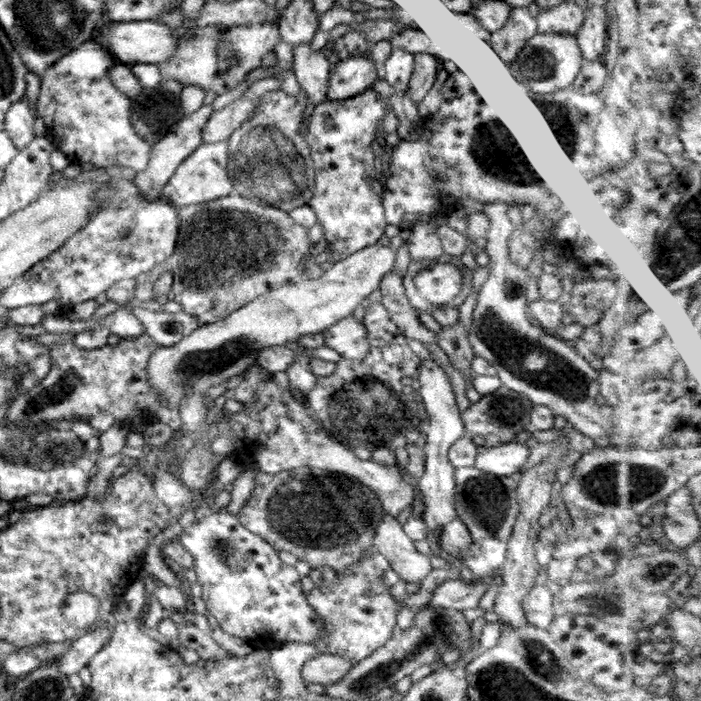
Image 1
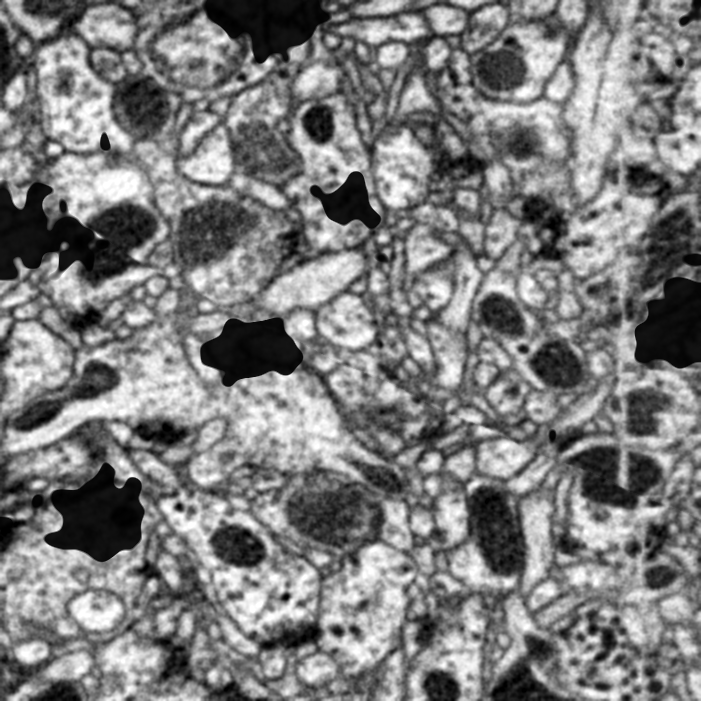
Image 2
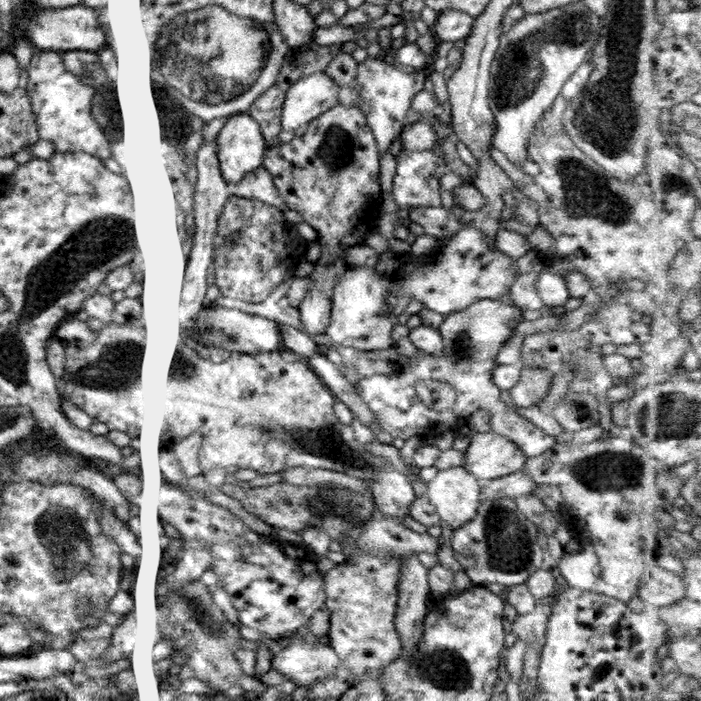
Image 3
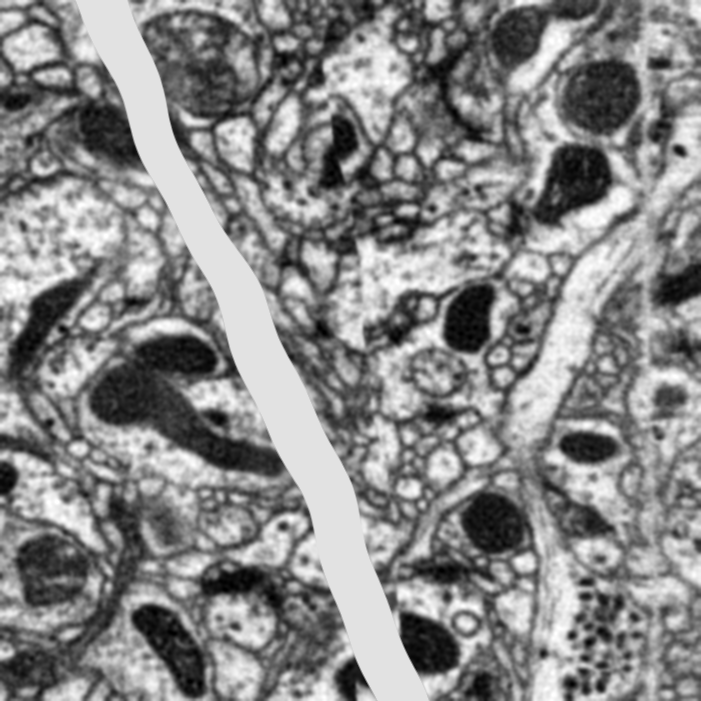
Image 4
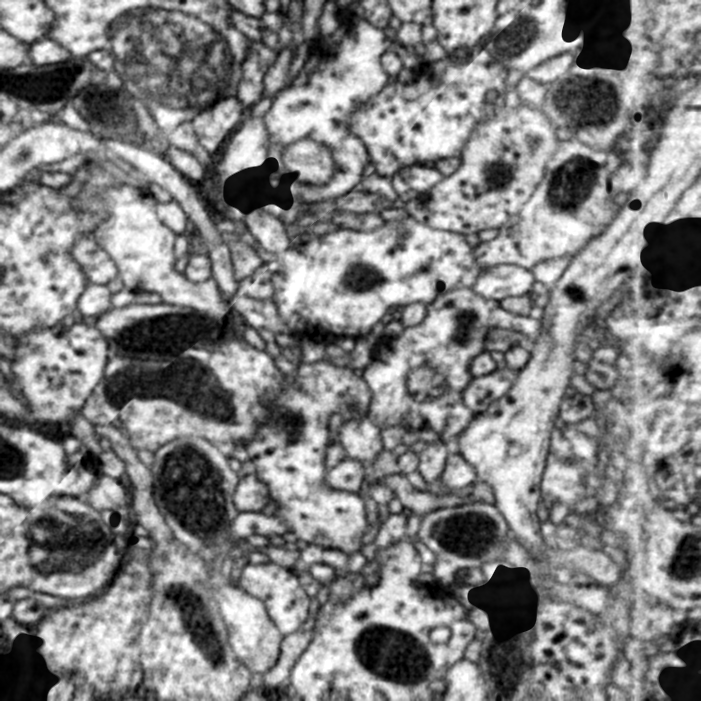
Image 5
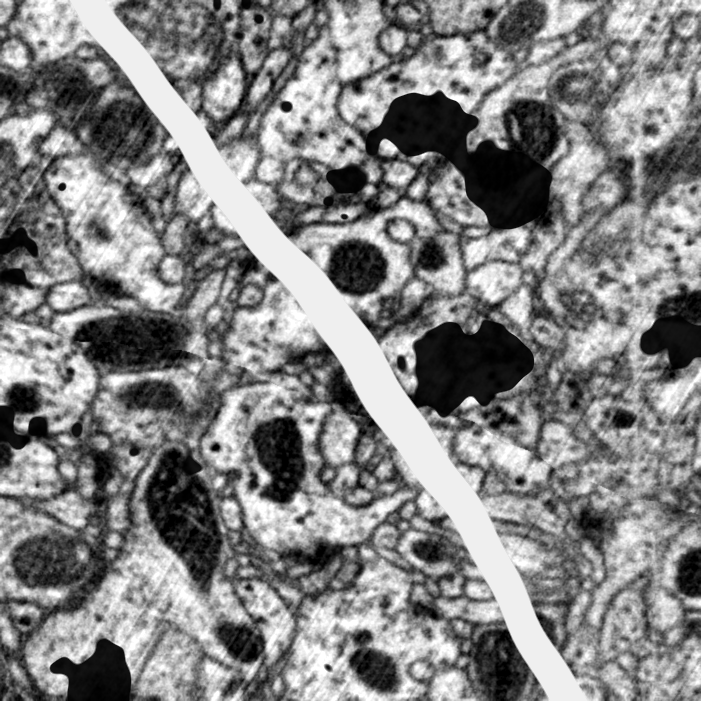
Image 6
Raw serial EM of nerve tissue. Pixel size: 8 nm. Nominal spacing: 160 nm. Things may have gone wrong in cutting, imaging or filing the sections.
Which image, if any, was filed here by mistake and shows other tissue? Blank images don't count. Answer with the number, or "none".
none

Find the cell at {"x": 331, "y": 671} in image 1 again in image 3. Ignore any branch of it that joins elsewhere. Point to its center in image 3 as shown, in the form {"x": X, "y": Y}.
{"x": 304, "y": 664}

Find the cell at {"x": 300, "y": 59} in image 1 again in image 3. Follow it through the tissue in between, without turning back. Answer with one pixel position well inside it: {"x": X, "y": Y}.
{"x": 295, "y": 25}

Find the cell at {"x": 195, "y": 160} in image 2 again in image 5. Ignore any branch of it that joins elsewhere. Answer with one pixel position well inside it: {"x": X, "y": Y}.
{"x": 212, "y": 127}

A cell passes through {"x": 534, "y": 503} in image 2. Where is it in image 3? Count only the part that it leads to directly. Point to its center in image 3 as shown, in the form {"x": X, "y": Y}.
{"x": 529, "y": 506}

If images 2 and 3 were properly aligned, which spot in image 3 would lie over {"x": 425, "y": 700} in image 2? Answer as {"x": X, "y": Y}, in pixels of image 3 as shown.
{"x": 448, "y": 693}

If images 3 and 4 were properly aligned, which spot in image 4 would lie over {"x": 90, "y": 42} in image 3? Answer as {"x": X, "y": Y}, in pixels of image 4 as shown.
{"x": 83, "y": 64}

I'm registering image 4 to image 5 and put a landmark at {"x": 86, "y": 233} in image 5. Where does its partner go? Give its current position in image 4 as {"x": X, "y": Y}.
{"x": 76, "y": 246}

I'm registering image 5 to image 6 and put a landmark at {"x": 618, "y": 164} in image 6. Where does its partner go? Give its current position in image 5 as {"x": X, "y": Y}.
{"x": 617, "y": 170}

